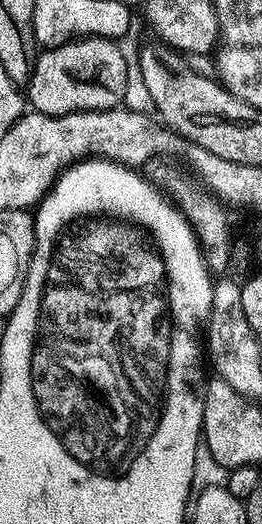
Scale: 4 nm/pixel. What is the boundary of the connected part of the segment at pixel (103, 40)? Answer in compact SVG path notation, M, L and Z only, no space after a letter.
M82 37L43 50L26 86L27 104L48 117L114 109L123 106L125 95L126 59L119 44L107 37Z

